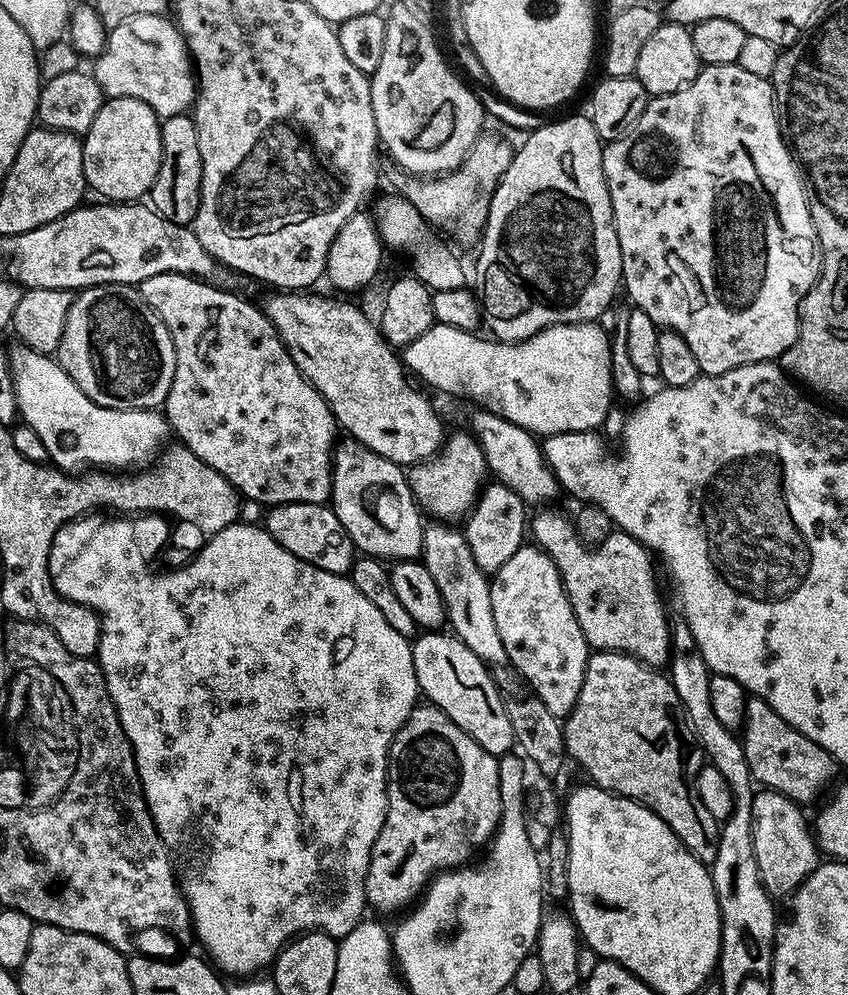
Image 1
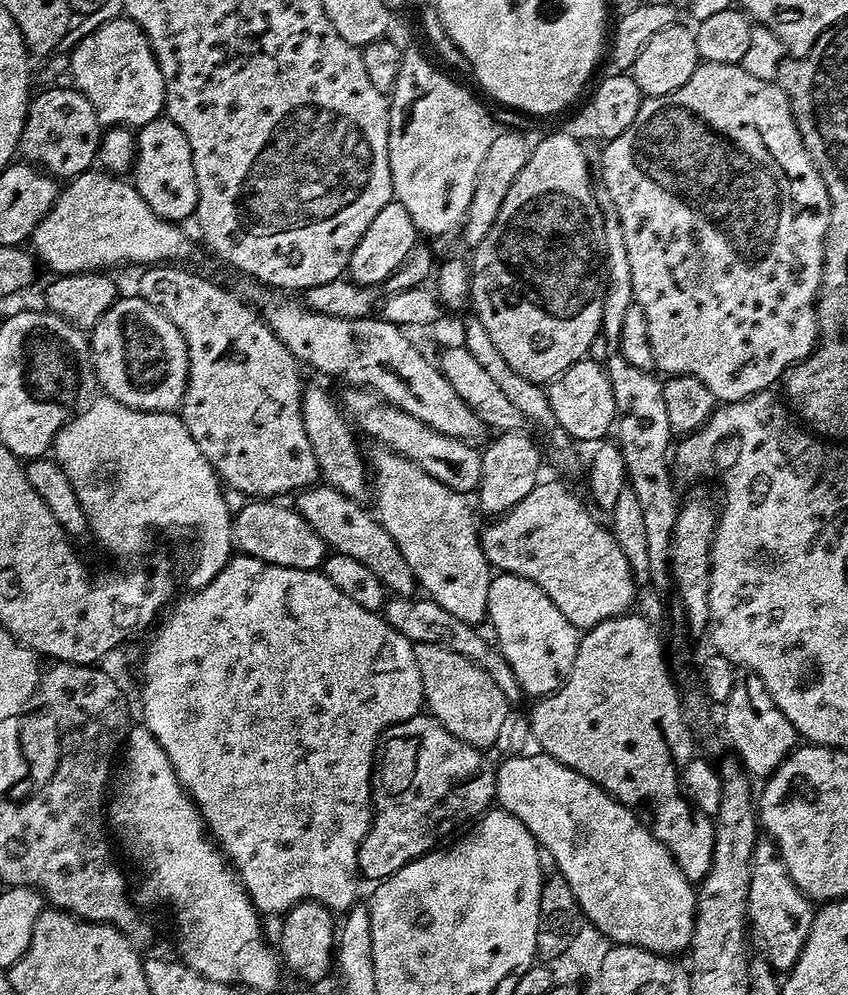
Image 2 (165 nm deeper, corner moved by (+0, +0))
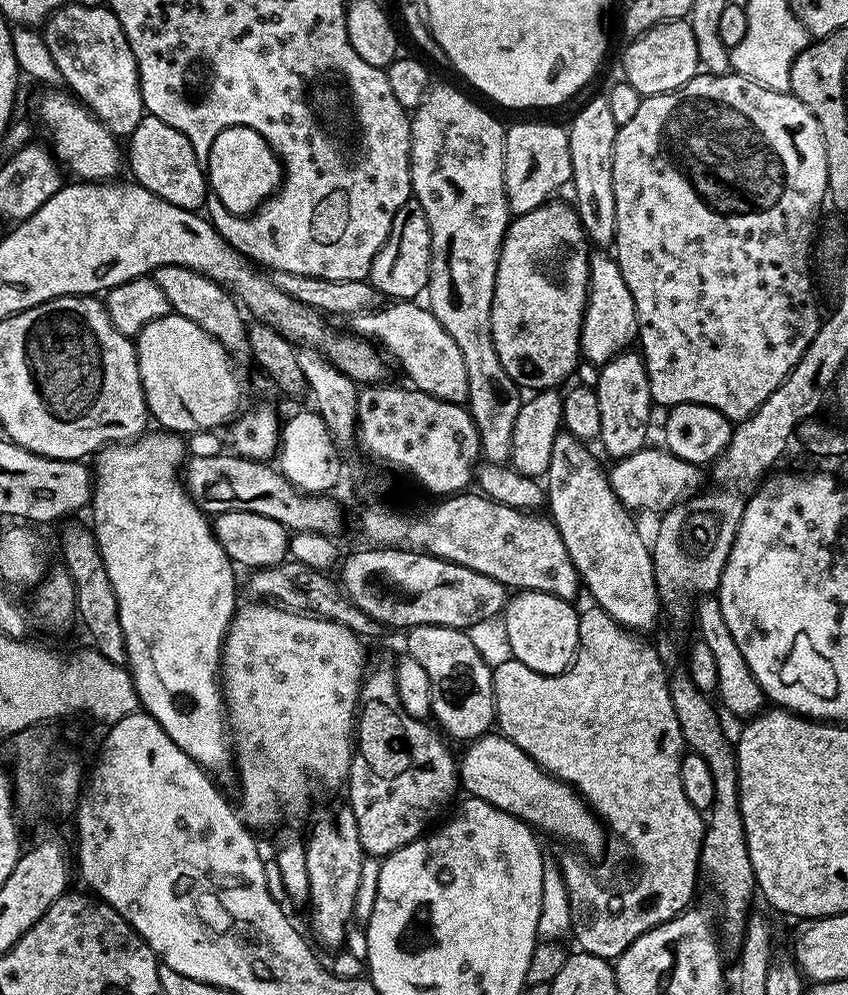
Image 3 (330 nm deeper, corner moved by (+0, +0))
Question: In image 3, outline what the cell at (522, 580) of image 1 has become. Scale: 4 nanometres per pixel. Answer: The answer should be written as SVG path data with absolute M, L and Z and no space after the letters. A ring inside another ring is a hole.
M517 591L504 606L504 636L508 639L511 659L530 666L543 676L564 671L576 656L580 612L571 600L563 600L545 592Z

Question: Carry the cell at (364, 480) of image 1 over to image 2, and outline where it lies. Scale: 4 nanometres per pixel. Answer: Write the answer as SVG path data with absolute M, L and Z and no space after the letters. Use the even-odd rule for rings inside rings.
M312 384L309 388L307 385L301 391L300 405L302 422L306 426L306 438L310 438L310 446L320 467L323 483L346 494L352 500L363 501L364 495L367 492L369 495L370 492L370 468L366 463L366 456L360 453L360 448L356 445L355 434L348 429L349 421L338 407L337 397L335 400L320 384Z

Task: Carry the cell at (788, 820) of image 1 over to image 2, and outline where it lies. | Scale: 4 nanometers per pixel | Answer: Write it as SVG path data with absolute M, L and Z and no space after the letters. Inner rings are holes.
M771 838L757 839L752 851L752 869L748 887L748 918L751 935L760 943L763 959L777 973L787 973L798 962L810 934L814 915L813 901L809 900L792 880Z

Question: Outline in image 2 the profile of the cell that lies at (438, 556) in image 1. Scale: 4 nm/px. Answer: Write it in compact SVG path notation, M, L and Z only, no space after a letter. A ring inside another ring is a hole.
M379 450L373 456L370 456L370 472L374 477L374 496L376 492L376 508L374 507L374 515L380 524L388 533L390 538L394 538L394 542L398 546L398 550L402 550L402 558L406 558L406 562L410 562L410 570L414 570L417 585L426 591L427 599L438 602L438 606L442 606L442 610L450 610L450 614L455 616L463 616L465 618L476 618L472 616L487 617L488 614L488 591L490 590L490 582L494 575L493 569L488 563L484 548L480 545L480 532L478 524L476 528L476 520L472 517L472 508L468 505L469 497L463 492L454 490L450 486L446 486L442 482L438 482L438 478L434 478L430 474L426 474L426 470L422 470L420 464L416 464L410 458L400 456L399 453L391 450Z

